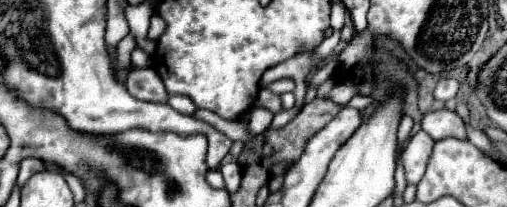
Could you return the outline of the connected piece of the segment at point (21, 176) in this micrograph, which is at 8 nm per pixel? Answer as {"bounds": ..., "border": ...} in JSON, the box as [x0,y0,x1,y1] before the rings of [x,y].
{"bounds":[18,159,44,187],"border":[[[24,159],[24,161],[20,163],[20,173],[18,173],[18,183],[20,183],[20,187],[22,187],[34,173],[38,173],[38,171],[44,171],[44,165],[42,165],[40,159]]]}

